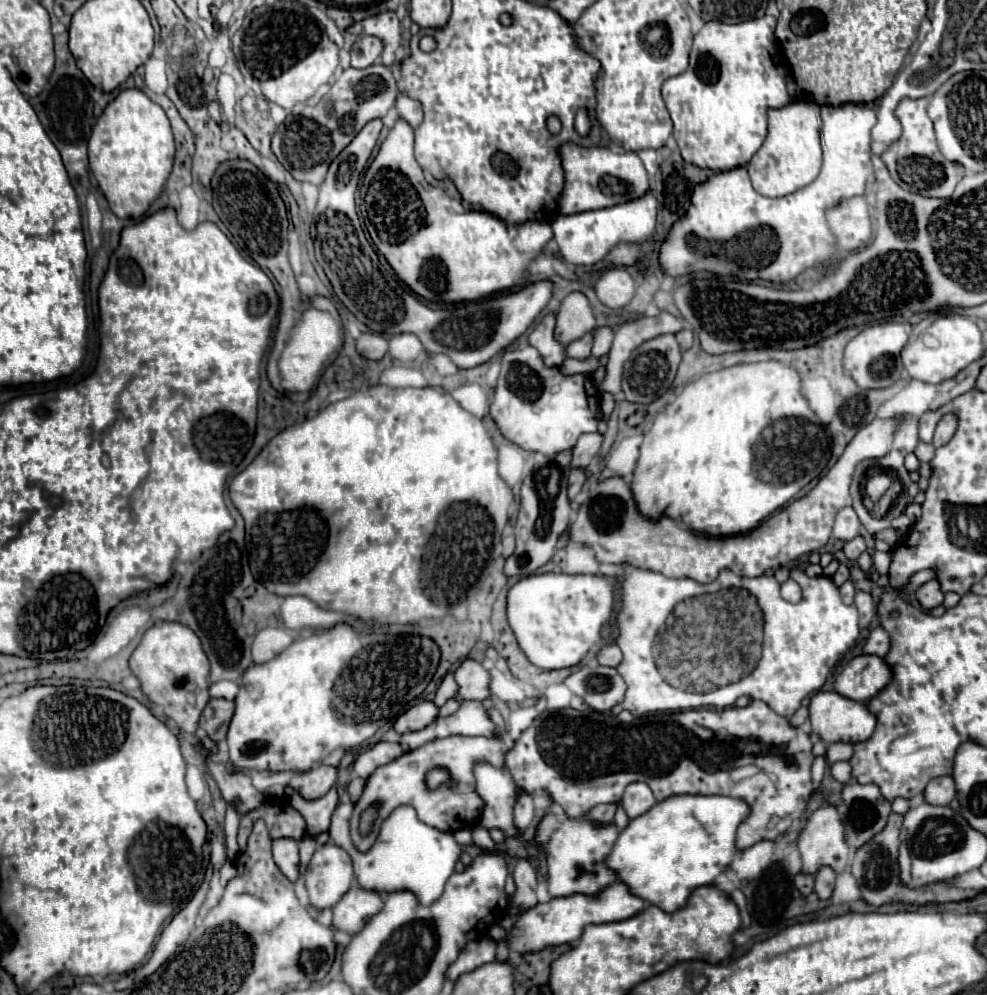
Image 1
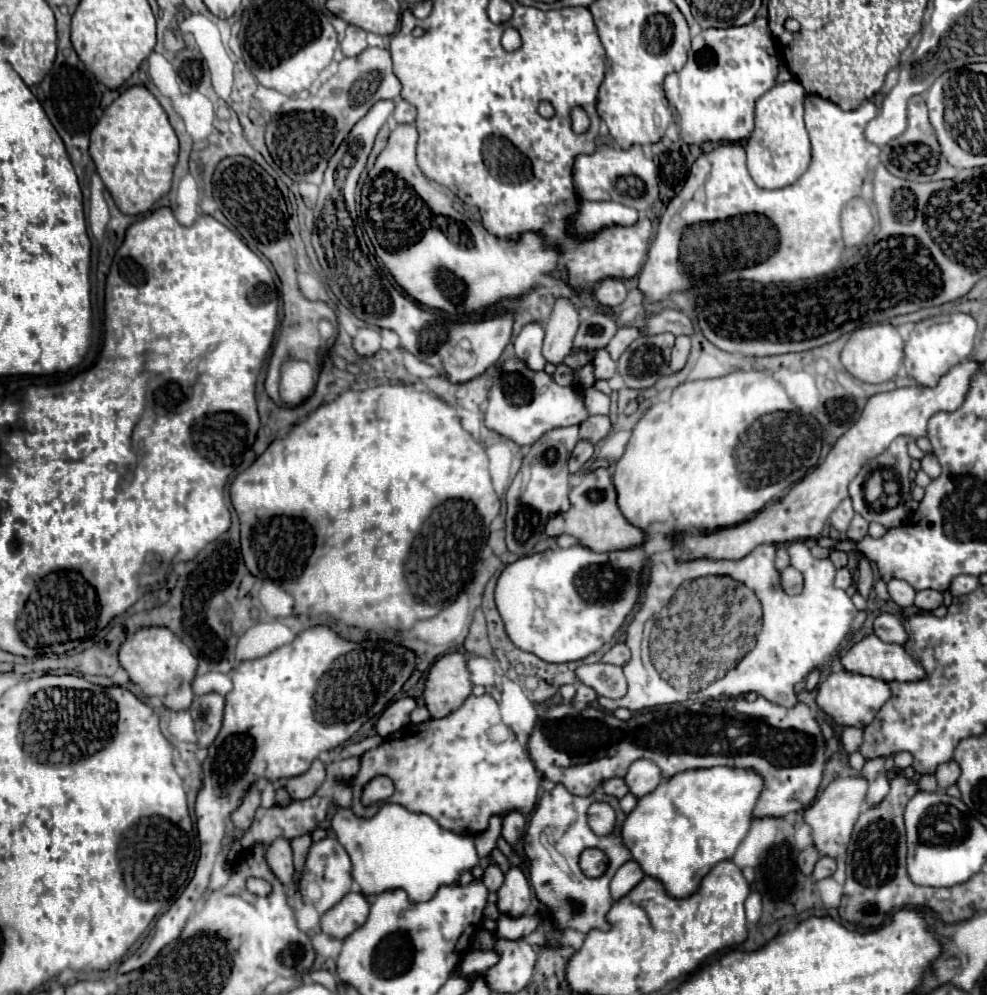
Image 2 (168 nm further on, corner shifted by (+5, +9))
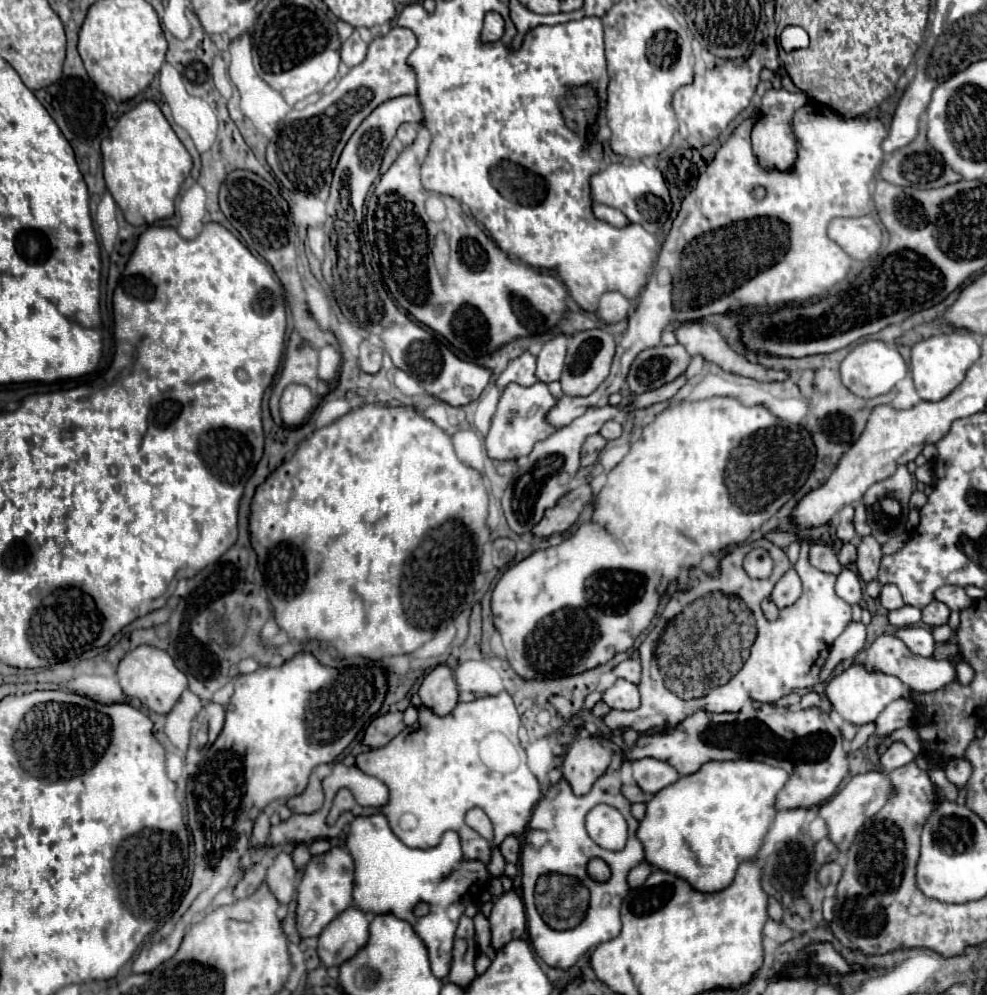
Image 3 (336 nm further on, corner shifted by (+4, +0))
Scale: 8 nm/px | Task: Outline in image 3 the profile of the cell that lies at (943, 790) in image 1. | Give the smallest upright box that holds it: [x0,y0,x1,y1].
[945,759,971,789]

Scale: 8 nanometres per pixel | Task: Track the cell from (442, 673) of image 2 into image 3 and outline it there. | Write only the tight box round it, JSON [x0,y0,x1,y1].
[419,665,459,717]

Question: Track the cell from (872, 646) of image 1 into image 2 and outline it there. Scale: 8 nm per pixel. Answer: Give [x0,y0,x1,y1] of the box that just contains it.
[874,614,908,644]

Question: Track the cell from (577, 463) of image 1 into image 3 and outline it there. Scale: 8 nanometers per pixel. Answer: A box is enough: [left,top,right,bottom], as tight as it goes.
[599,421,621,441]

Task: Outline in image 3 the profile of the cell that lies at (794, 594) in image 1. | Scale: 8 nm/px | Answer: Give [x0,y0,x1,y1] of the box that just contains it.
[771,567,801,609]

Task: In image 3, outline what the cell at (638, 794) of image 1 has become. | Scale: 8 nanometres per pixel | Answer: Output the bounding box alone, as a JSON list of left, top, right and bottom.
[633,757,679,795]

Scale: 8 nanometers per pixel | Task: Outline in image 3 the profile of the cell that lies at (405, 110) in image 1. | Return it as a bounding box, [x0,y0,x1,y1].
[397,123,417,145]

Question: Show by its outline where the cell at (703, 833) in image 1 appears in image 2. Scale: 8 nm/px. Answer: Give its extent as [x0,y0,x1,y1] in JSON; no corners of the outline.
[622,766,764,896]

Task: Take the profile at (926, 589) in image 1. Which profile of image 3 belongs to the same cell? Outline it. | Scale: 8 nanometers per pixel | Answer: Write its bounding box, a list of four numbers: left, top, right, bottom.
[923,601,949,627]

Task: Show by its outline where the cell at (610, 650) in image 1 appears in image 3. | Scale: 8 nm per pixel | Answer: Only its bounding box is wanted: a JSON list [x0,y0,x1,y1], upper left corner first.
[613,659,641,683]

